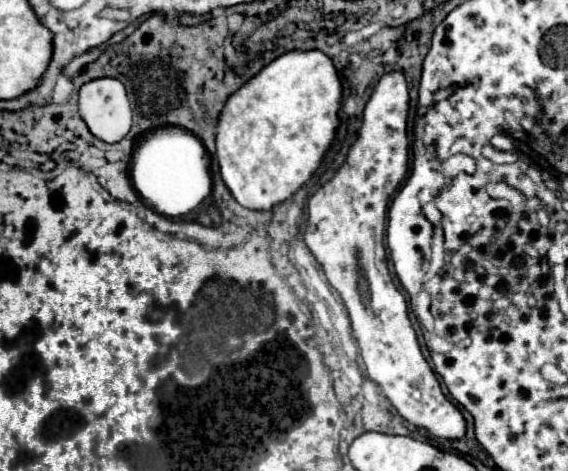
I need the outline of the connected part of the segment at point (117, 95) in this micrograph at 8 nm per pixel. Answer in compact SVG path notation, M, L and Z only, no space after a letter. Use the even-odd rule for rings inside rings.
M110 77L94 79L94 81L88 81L80 87L78 113L86 121L90 133L106 143L118 143L120 139L124 139L126 133L130 131L130 125L132 125L132 107L128 103L126 89L118 79L110 79Z

